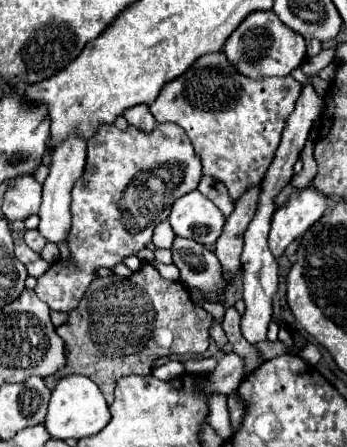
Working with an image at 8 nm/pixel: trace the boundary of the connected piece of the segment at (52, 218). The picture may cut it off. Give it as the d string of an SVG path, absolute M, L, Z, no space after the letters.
M67 137L61 145L57 145L51 151L51 171L49 177L43 183L43 203L39 209L39 231L41 235L51 241L51 243L61 243L67 239L67 231L71 225L71 213L69 213L69 203L71 203L71 189L75 181L81 177L83 167L85 167L85 149L87 149L87 139L83 137Z

